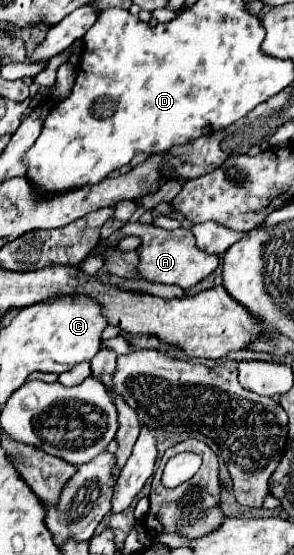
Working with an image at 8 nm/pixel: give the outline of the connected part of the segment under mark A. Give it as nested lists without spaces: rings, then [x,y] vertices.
[[[146,225],[144,243],[140,247],[140,275],[154,283],[174,283],[182,289],[194,287],[198,281],[206,279],[218,265],[220,257],[216,253],[206,253],[194,245],[194,235],[188,229],[166,231],[156,225]]]

